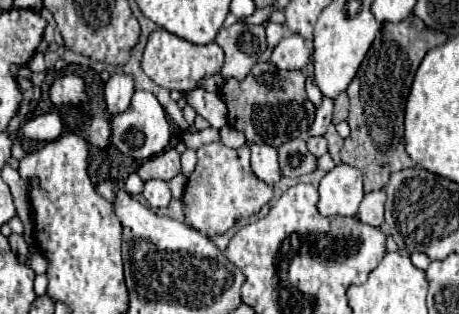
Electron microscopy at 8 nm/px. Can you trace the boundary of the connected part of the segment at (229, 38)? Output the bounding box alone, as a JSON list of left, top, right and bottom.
[204,21,266,91]

